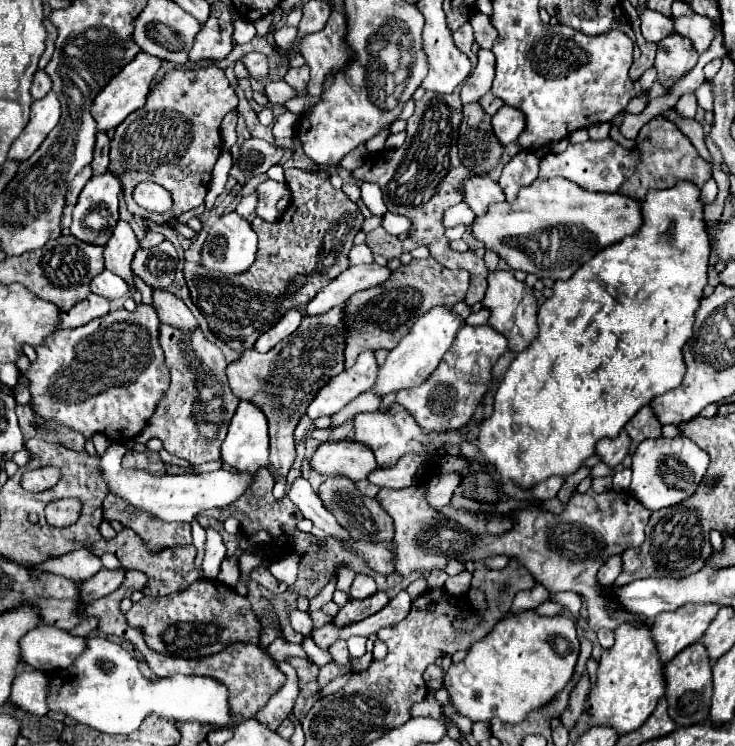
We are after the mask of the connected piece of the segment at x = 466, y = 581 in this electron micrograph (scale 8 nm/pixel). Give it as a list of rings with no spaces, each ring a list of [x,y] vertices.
[[[463,571],[460,574],[449,577],[445,583],[446,591],[457,598],[466,597],[471,584],[470,572]]]

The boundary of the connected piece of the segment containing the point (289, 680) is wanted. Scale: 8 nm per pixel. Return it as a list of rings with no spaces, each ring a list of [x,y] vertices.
[[[275,662],[275,665],[286,675],[286,682],[282,686],[282,690],[278,690],[262,708],[262,712],[258,712],[254,716],[254,720],[258,720],[260,724],[270,726],[272,730],[278,728],[278,724],[288,718],[288,714],[294,708],[294,700],[298,696],[298,676],[294,672],[294,668],[288,662]]]

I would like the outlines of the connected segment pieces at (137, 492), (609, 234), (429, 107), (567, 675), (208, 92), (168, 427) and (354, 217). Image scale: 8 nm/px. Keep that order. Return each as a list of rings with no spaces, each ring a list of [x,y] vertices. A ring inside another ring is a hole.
[[[110,444],[102,456],[102,476],[108,482],[110,492],[122,496],[132,506],[150,512],[166,522],[192,522],[192,518],[202,510],[228,506],[232,500],[238,500],[238,496],[242,496],[242,490],[246,490],[256,476],[252,472],[230,472],[230,470],[184,474],[184,476],[170,476],[170,474],[154,476],[144,470],[124,470],[122,456],[124,456],[122,444]]]
[[[564,178],[532,182],[518,192],[514,202],[490,204],[484,216],[470,224],[472,236],[494,250],[510,270],[536,274],[540,280],[568,280],[584,262],[602,248],[634,234],[642,224],[640,202],[622,194],[584,192]]]
[[[460,88],[452,94],[436,94],[426,92],[418,102],[414,114],[406,120],[406,142],[396,150],[380,150],[368,154],[364,164],[352,172],[356,182],[374,182],[380,186],[384,194],[384,202],[392,214],[406,216],[412,226],[408,230],[408,238],[404,240],[404,250],[412,252],[418,246],[426,246],[430,256],[438,260],[444,268],[450,270],[468,270],[470,286],[466,292],[466,304],[472,306],[480,302],[486,294],[486,278],[488,268],[482,258],[466,256],[462,252],[454,252],[448,246],[448,238],[444,236],[442,214],[446,208],[458,204],[462,200],[462,192],[458,190],[464,178],[474,176],[466,170],[458,158],[458,128],[462,120],[462,104],[460,104]]]
[[[522,610],[522,612],[506,612],[496,624],[494,628],[478,642],[474,642],[468,652],[466,658],[458,664],[452,664],[446,672],[444,678],[444,686],[450,688],[450,698],[452,698],[452,706],[458,714],[470,718],[472,722],[478,720],[490,720],[494,716],[498,716],[502,722],[522,722],[526,718],[528,712],[536,710],[538,706],[548,704],[572,678],[576,660],[578,660],[578,650],[580,650],[580,642],[576,638],[576,628],[574,622],[566,616],[538,616],[534,610]],[[556,638],[564,638],[568,640],[568,650],[564,654],[558,654],[554,648],[554,640]]]
[[[216,66],[166,72],[150,88],[144,108],[126,116],[114,130],[110,142],[108,172],[114,172],[122,180],[128,212],[144,220],[166,224],[172,216],[180,216],[182,212],[204,204],[212,166],[222,154],[220,122],[228,112],[236,110],[236,106],[238,98],[234,88],[224,76],[224,70]],[[144,180],[156,182],[172,194],[174,206],[168,212],[156,214],[140,208],[132,200],[134,186]]]
[[[166,324],[160,326],[160,346],[166,354],[166,366],[172,372],[172,384],[146,428],[136,436],[136,442],[158,438],[166,452],[188,460],[192,466],[218,460],[230,418],[238,406],[238,398],[230,392],[226,380],[228,362],[224,354],[218,346],[210,344],[200,330],[192,336],[184,336]]]
[[[288,168],[284,176],[292,192],[292,202],[276,224],[266,224],[264,220],[258,220],[258,216],[254,218],[252,228],[258,234],[258,252],[250,270],[246,270],[240,276],[224,276],[200,268],[198,236],[192,238],[190,248],[184,252],[184,278],[192,302],[208,320],[208,326],[214,332],[214,336],[224,340],[234,350],[238,348],[238,352],[250,350],[258,340],[258,336],[270,330],[270,326],[274,326],[284,316],[286,310],[290,308],[302,310],[318,294],[320,288],[324,288],[330,280],[334,280],[348,268],[348,252],[352,248],[352,240],[364,222],[364,216],[360,214],[358,206],[352,200],[348,200],[348,196],[342,190],[332,188],[328,172],[306,172],[300,168]]]

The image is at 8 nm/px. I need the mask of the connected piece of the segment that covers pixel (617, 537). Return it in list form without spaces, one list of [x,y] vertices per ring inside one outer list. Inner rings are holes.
[[[410,486],[402,490],[382,488],[376,500],[394,518],[394,540],[398,544],[394,552],[396,572],[402,576],[410,576],[412,572],[420,570],[442,570],[450,558],[458,562],[472,562],[496,554],[506,554],[508,558],[516,556],[538,580],[538,584],[546,586],[550,592],[578,592],[590,610],[588,626],[594,632],[600,628],[616,630],[618,624],[624,622],[644,624],[646,620],[644,616],[626,612],[626,608],[614,600],[612,588],[600,586],[596,578],[598,568],[612,554],[640,546],[644,540],[644,528],[652,512],[644,504],[638,504],[630,492],[608,490],[604,494],[596,494],[594,490],[588,490],[586,494],[574,494],[562,514],[550,514],[540,508],[518,510],[514,512],[516,526],[502,536],[490,536],[482,516],[454,510],[452,506],[446,506],[444,514],[432,510],[424,502],[424,486]]]

